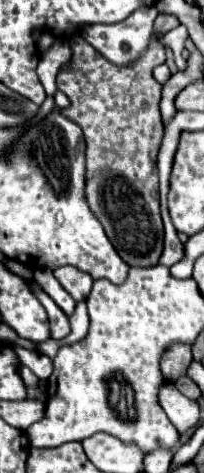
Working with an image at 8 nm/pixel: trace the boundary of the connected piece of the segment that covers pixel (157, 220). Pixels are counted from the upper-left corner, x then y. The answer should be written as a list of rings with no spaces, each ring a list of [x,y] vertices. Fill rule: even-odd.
[[[83,37],[71,41],[73,57],[71,69],[57,75],[57,87],[71,99],[71,107],[61,109],[65,117],[83,129],[87,143],[87,203],[95,217],[105,227],[105,233],[121,259],[129,267],[155,265],[163,251],[163,223],[159,215],[159,173],[157,173],[157,153],[163,141],[163,123],[159,113],[161,85],[153,81],[151,71],[165,63],[165,49],[151,37],[151,45],[143,57],[139,57],[129,67],[111,65],[99,51],[95,51]]]

